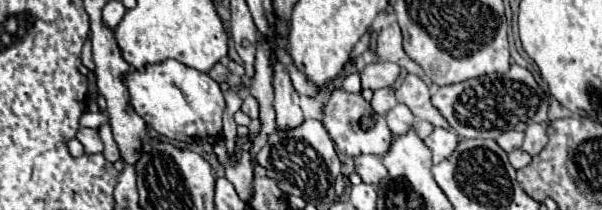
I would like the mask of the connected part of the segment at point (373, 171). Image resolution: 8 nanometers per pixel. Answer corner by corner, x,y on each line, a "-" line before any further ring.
365,154
357,156
355,172
361,176
365,184
373,184
373,186
377,186
387,176
387,168
383,166
381,156
365,156

